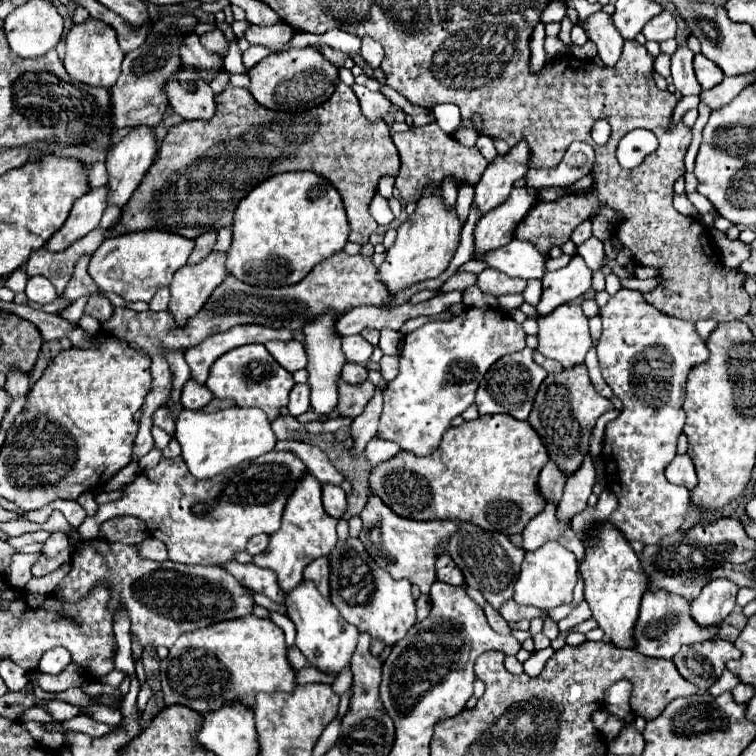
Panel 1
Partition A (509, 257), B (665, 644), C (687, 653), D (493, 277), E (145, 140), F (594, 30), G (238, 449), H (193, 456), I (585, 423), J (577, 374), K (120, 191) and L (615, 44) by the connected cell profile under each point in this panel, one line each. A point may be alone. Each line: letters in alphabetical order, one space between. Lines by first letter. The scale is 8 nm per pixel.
A
B
C
D
E K
F L
G H
I J

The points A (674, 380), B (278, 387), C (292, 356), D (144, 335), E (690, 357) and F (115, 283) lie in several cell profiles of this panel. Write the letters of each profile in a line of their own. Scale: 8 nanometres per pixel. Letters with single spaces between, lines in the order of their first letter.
A E
B
C
D
F

